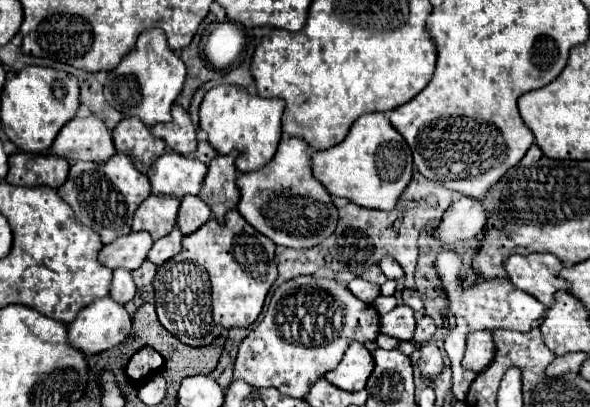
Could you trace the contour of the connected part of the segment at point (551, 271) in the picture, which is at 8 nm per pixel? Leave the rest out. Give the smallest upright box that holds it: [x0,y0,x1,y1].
[505,255,567,307]

